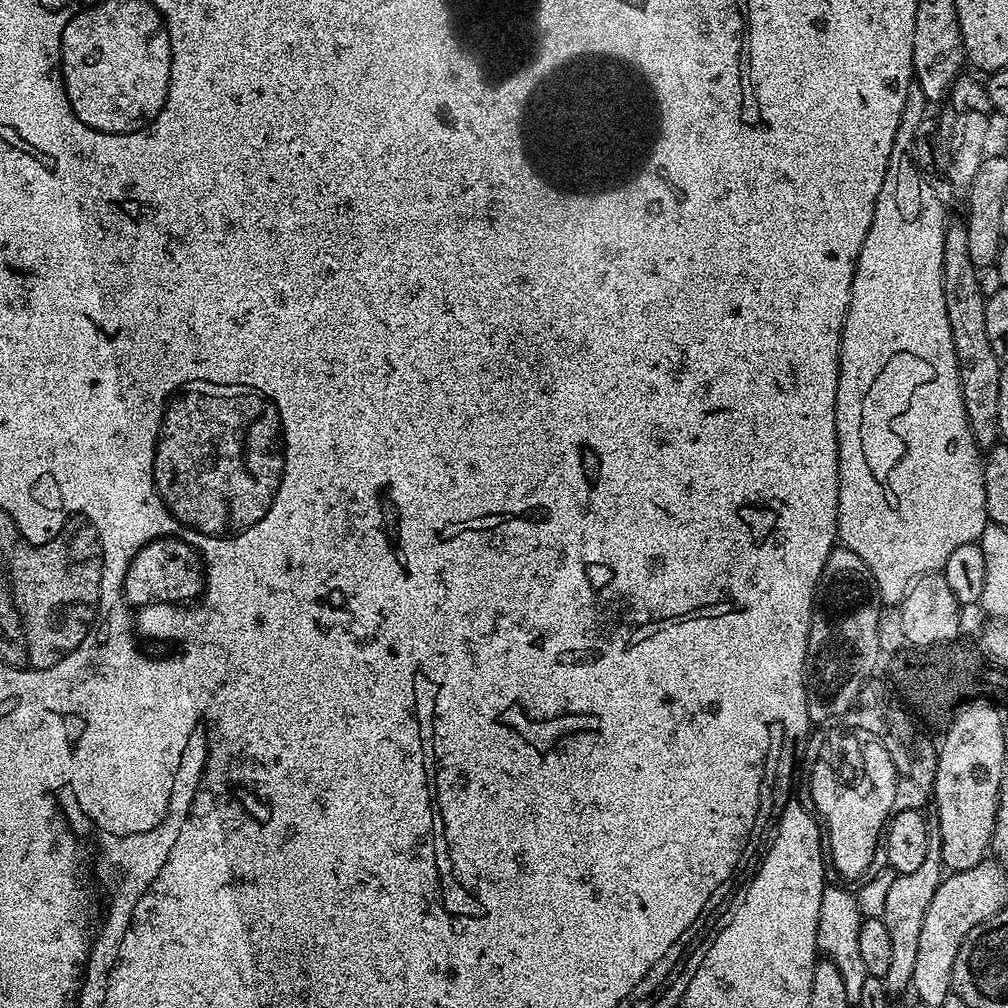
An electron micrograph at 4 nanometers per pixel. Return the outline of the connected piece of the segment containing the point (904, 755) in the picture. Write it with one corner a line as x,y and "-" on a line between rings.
854,703
851,711
843,717
842,722
862,726
857,732
862,732
868,740
872,740
874,744
879,744
880,748
883,748
884,754
890,760
897,781
917,780
922,791
926,794
932,792
932,784
936,780
938,748
934,740
932,744
930,737
923,736
916,729
917,721
910,715
907,707
904,707
901,712
888,712
888,708
863,708

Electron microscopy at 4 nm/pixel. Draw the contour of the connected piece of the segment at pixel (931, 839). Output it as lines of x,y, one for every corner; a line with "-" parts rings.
935,814
928,816
926,842
926,858
922,861
922,866
918,866
914,874
897,874
890,890
886,890
886,910
882,919
886,931
890,934
891,957
890,970
886,970
882,979
884,989
890,994
909,991
914,978
914,962
918,959
918,938
922,934
922,918
926,918
926,910
930,910
930,898
934,898
934,890
938,890
942,879
942,838
940,823

